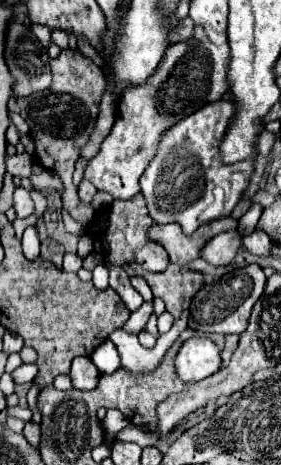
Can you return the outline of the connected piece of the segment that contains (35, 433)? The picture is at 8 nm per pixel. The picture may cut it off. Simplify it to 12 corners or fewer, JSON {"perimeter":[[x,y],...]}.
{"perimeter":[[26,422],[22,434],[32,446],[40,442],[40,426]]}

